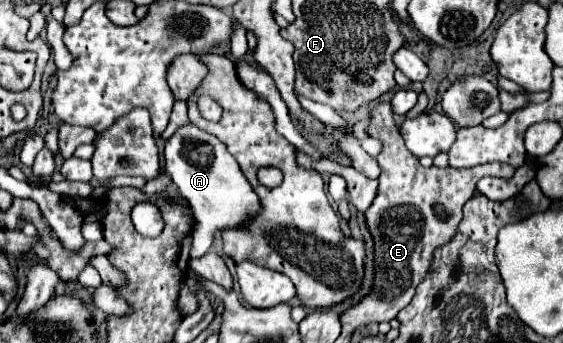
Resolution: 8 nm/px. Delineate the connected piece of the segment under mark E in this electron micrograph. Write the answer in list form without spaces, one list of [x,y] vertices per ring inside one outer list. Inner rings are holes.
[[[380,102],[372,108],[366,134],[382,142],[382,152],[378,154],[378,194],[372,206],[364,212],[366,226],[374,240],[376,268],[370,294],[344,312],[376,312],[376,322],[380,322],[380,316],[384,316],[384,320],[392,320],[404,306],[410,304],[416,286],[424,280],[424,274],[428,274],[432,266],[432,252],[448,244],[456,234],[462,218],[462,206],[474,196],[478,180],[484,176],[511,178],[515,169],[502,162],[480,164],[464,170],[456,170],[452,166],[424,168],[420,160],[404,146],[388,102]],[[434,204],[442,204],[450,218],[436,218],[432,208]]]

